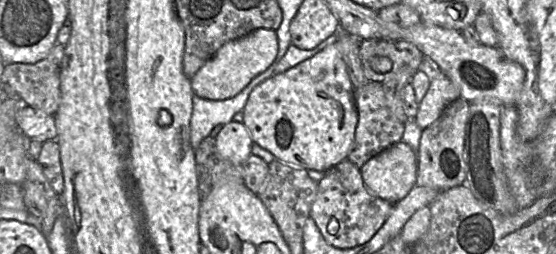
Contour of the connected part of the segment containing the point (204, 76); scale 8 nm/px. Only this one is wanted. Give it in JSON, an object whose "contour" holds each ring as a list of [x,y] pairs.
{"contour":[[[260,28],[225,43],[191,79],[194,95],[223,101],[239,94],[257,75],[265,71],[278,53],[276,30]]]}

